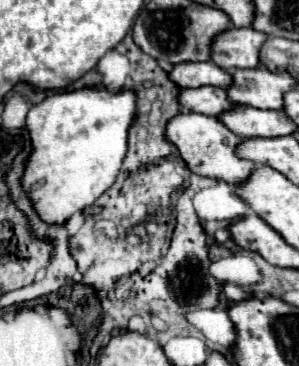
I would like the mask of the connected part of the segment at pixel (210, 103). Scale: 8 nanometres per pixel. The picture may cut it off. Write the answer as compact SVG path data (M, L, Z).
M184 88L180 90L180 104L184 110L206 114L206 116L220 116L232 110L236 104L228 100L224 88Z

